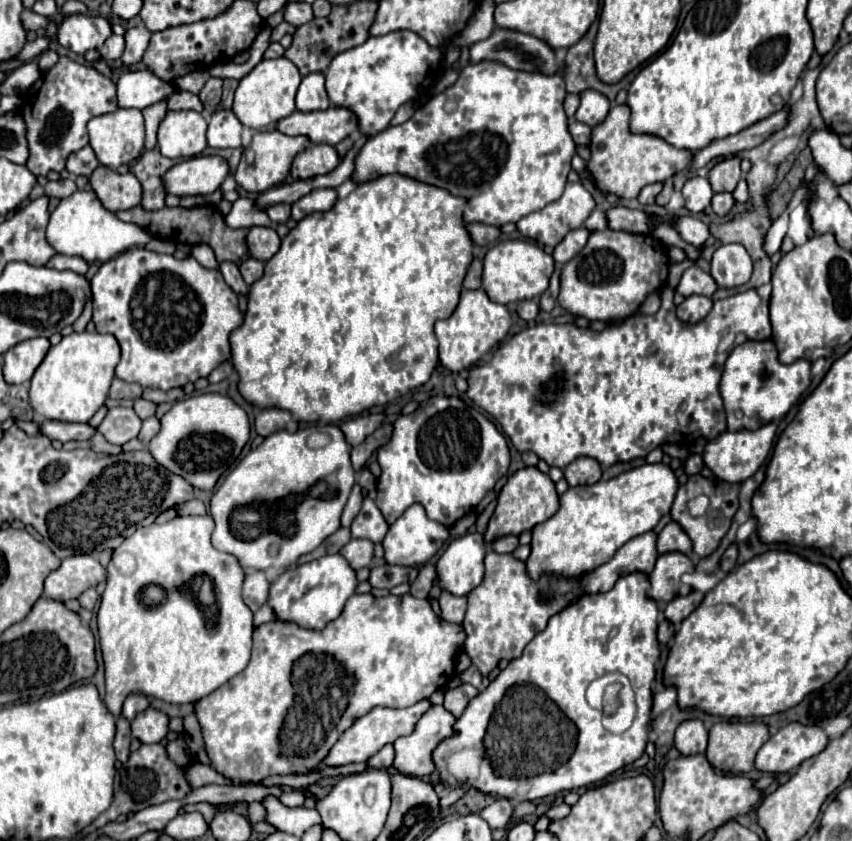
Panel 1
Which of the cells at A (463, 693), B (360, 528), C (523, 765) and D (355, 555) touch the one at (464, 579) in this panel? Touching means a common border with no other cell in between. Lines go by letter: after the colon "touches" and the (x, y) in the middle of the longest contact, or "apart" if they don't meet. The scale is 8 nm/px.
A: apart
B: apart
C: apart
D: apart

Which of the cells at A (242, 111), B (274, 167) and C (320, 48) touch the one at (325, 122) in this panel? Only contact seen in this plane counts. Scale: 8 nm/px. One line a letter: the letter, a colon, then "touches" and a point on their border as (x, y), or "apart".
A: touches (284, 117)
B: touches (291, 135)
C: apart

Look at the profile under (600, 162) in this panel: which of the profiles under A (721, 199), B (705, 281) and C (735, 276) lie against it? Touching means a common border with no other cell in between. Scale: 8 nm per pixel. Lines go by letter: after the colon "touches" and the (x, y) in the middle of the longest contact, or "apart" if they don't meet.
A: apart
B: apart
C: apart

